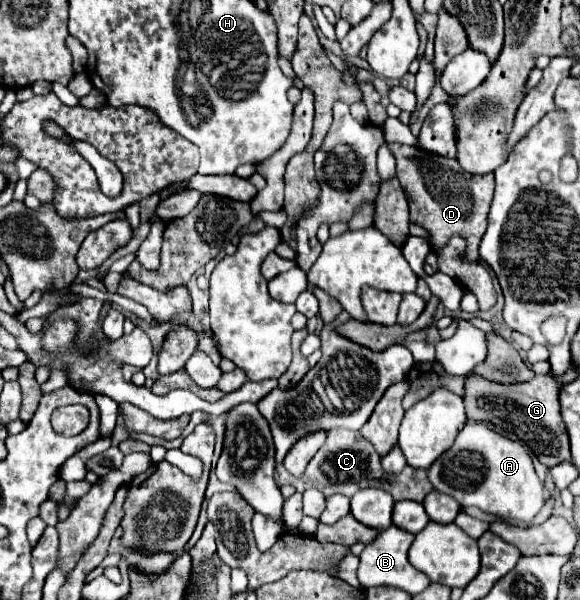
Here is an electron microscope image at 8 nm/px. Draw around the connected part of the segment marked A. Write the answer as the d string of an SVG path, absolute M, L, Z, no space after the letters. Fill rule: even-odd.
M468 421L454 445L434 461L428 479L436 491L454 497L462 507L480 507L506 521L530 523L544 507L544 485L538 479L528 447L486 427Z

